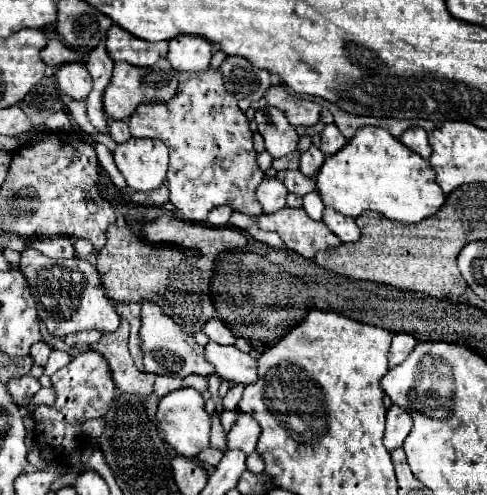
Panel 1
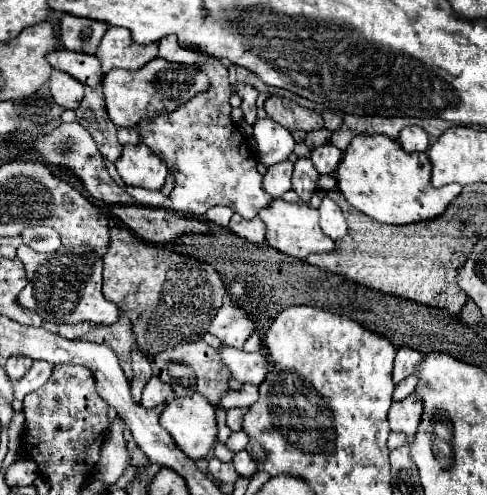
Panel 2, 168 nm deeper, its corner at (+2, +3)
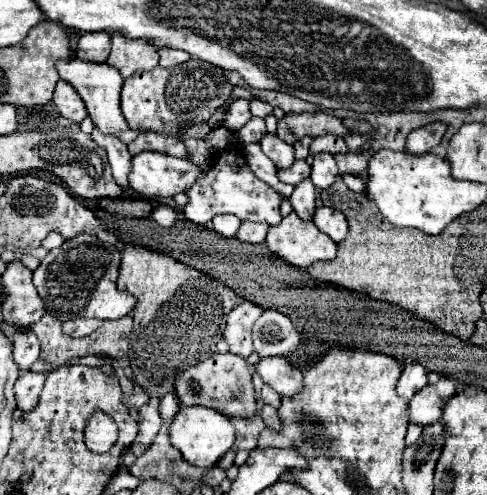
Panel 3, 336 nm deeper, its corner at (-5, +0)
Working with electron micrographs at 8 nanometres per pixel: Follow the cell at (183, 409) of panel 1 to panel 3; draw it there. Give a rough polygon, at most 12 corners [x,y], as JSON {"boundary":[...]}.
{"boundary":[[184,406],[168,428],[188,464],[210,468],[236,430],[210,408]]}

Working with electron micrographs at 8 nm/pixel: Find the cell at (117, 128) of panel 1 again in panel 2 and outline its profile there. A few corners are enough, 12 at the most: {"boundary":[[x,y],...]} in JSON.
{"boundary":[[119,127],[117,137],[125,143],[139,143],[139,135],[133,127]]}

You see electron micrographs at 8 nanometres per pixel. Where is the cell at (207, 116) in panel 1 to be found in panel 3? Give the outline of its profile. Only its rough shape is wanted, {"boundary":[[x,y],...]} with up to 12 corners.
{"boundary":[[240,150],[220,151],[186,192],[188,220],[280,224],[282,194]]}

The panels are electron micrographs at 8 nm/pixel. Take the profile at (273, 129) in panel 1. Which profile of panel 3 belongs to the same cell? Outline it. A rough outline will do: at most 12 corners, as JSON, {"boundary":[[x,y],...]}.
{"boundary":[[266,134],[262,152],[284,170],[294,162],[294,148]]}

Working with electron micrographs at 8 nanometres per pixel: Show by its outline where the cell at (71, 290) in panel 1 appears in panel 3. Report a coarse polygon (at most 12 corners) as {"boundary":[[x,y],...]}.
{"boundary":[[78,234],[42,258],[46,310],[118,320],[136,306],[116,288],[120,250]]}

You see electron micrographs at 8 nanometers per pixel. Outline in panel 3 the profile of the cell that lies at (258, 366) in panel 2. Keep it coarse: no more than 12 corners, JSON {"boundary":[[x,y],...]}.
{"boundary":[[262,358],[254,370],[280,396],[304,388],[302,370],[286,358]]}

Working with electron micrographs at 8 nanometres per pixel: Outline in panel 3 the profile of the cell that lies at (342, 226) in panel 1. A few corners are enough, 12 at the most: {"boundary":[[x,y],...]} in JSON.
{"boundary":[[320,206],[312,220],[334,242],[346,238],[340,210]]}

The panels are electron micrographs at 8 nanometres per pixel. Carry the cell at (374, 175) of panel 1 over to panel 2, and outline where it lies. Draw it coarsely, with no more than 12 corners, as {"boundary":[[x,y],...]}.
{"boundary":[[355,135],[337,165],[349,205],[389,225],[435,219],[461,193],[429,157]]}

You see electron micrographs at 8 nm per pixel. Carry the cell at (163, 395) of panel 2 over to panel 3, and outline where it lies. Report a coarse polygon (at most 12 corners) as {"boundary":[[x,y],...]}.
{"boundary":[[150,396],[150,404],[138,412],[138,436],[130,446],[140,458],[162,426],[158,414],[160,398]]}

